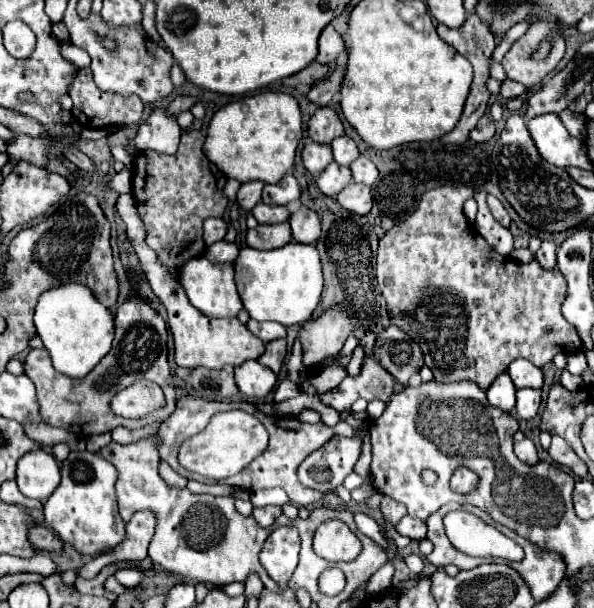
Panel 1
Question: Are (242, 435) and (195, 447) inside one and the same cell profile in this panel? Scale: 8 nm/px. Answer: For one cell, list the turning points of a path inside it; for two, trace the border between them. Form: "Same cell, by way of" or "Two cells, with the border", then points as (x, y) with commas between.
Same cell, by way of (219, 443)

